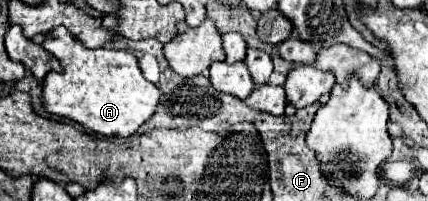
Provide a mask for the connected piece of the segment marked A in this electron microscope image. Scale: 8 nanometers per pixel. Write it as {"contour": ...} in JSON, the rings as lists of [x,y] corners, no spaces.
{"contour":[[[64,27],[47,33],[42,46],[48,42],[48,51],[62,63],[60,73],[48,73],[44,79],[44,107],[48,113],[68,117],[80,123],[84,129],[108,135],[108,137],[130,137],[136,129],[146,123],[160,103],[160,89],[144,79],[136,55],[118,49],[90,49]]]}

